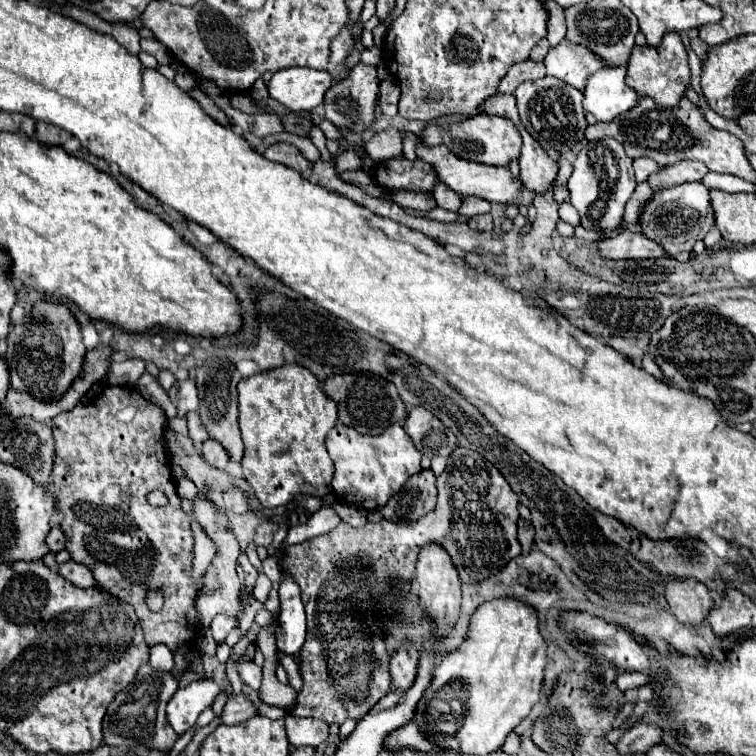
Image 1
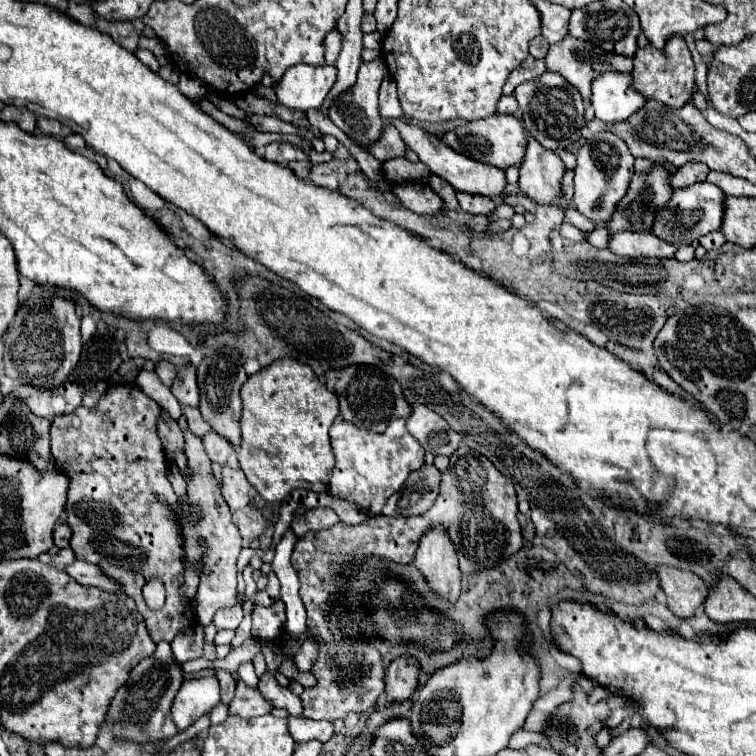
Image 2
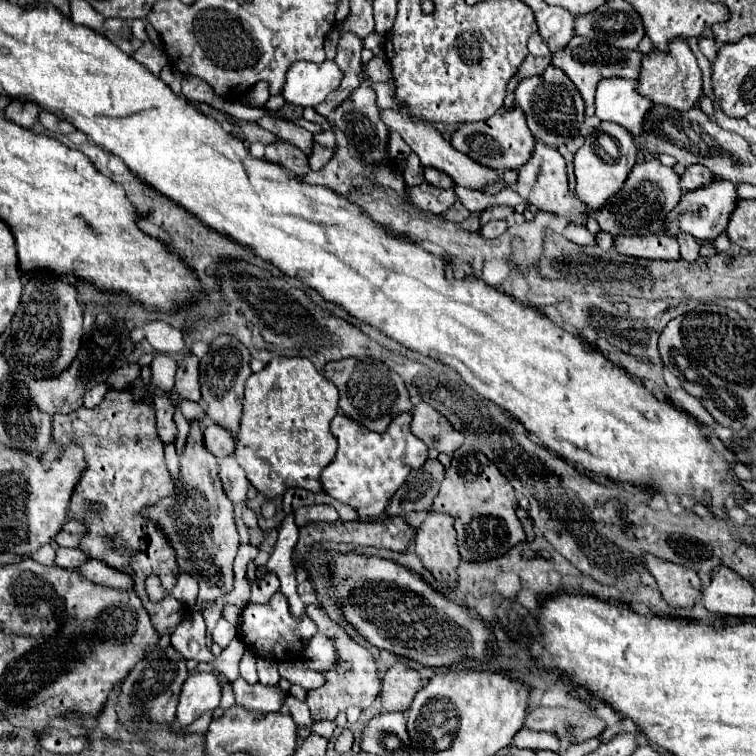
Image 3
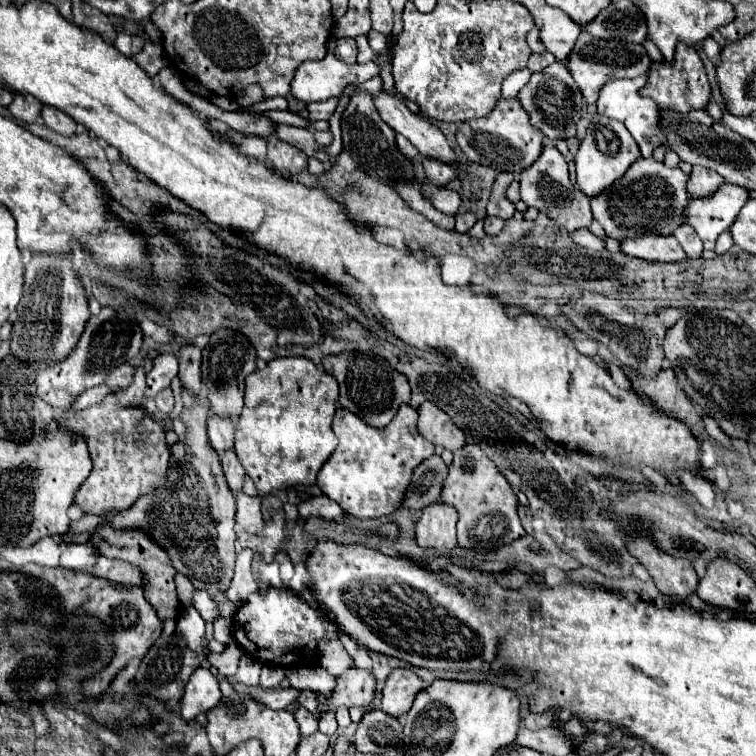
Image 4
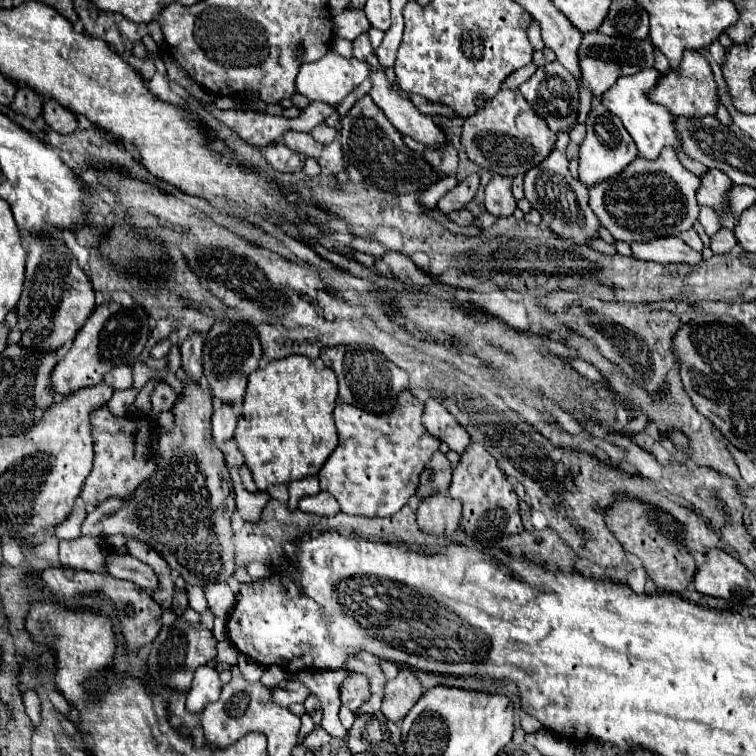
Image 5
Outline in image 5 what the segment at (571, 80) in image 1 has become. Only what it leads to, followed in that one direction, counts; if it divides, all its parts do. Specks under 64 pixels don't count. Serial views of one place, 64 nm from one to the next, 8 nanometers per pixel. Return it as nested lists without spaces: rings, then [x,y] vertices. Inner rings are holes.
[[[584,34],[582,46],[580,46],[580,66],[582,66],[582,78],[584,82],[594,90],[594,96],[606,92],[620,76],[636,74],[644,68],[654,66],[654,44],[650,38],[644,40],[622,40],[616,36],[606,34]]]

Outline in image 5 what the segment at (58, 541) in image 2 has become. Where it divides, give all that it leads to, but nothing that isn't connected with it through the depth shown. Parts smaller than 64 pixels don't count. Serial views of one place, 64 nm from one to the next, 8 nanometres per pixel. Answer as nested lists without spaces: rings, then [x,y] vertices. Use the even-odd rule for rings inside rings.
[[[188,380],[182,394],[178,396],[172,412],[174,412],[174,428],[166,430],[158,426],[156,438],[152,444],[152,458],[158,464],[154,474],[144,480],[138,490],[134,490],[126,500],[124,498],[108,498],[98,504],[84,520],[82,534],[84,536],[110,536],[124,534],[128,538],[136,538],[140,542],[150,544],[166,564],[176,570],[186,582],[198,584],[198,578],[208,582],[222,582],[234,572],[234,544],[232,544],[232,528],[230,514],[234,512],[234,490],[230,470],[226,466],[224,454],[212,440],[212,394],[202,390],[202,386],[194,380]]]

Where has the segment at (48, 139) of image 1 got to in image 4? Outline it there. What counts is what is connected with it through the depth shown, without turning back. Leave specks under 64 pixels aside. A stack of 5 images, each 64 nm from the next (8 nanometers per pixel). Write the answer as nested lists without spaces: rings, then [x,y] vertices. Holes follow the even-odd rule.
[[[44,106],[42,108],[42,118],[44,118],[46,126],[52,128],[54,132],[58,132],[58,134],[70,136],[76,130],[76,122],[68,114],[62,114],[60,110],[56,110],[54,106]]]

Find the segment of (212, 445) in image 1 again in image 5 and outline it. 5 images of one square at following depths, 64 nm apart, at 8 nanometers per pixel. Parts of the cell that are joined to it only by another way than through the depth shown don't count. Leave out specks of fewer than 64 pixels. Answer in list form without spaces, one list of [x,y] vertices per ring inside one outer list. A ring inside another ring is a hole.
[[[226,402],[216,404],[214,414],[212,414],[212,434],[214,434],[214,442],[216,444],[222,444],[226,438],[230,438],[234,434],[236,422],[238,422],[238,416],[234,414],[232,404],[226,404]]]

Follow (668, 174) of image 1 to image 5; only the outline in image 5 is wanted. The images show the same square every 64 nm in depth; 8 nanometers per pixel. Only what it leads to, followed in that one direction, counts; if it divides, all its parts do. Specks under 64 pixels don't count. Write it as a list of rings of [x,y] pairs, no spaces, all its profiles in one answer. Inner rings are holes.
[[[710,170],[706,176],[702,176],[702,190],[698,190],[698,202],[702,202],[702,206],[710,206],[712,210],[718,212],[722,228],[734,230],[738,220],[726,204],[726,196],[728,196],[730,188],[732,188],[732,182],[724,172]]]

